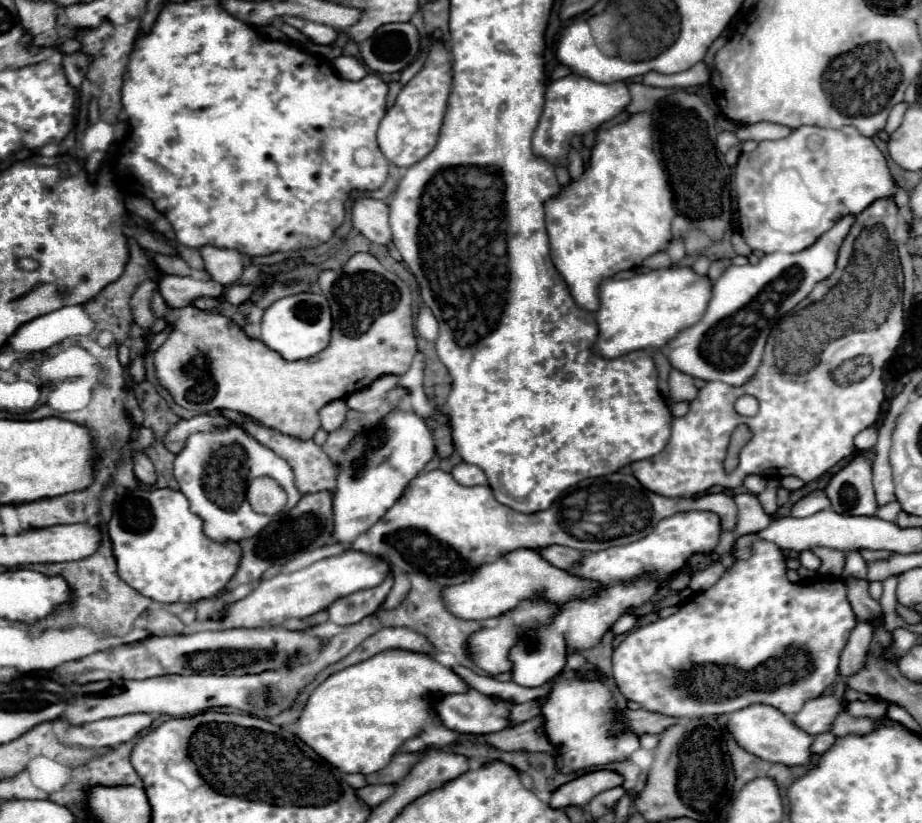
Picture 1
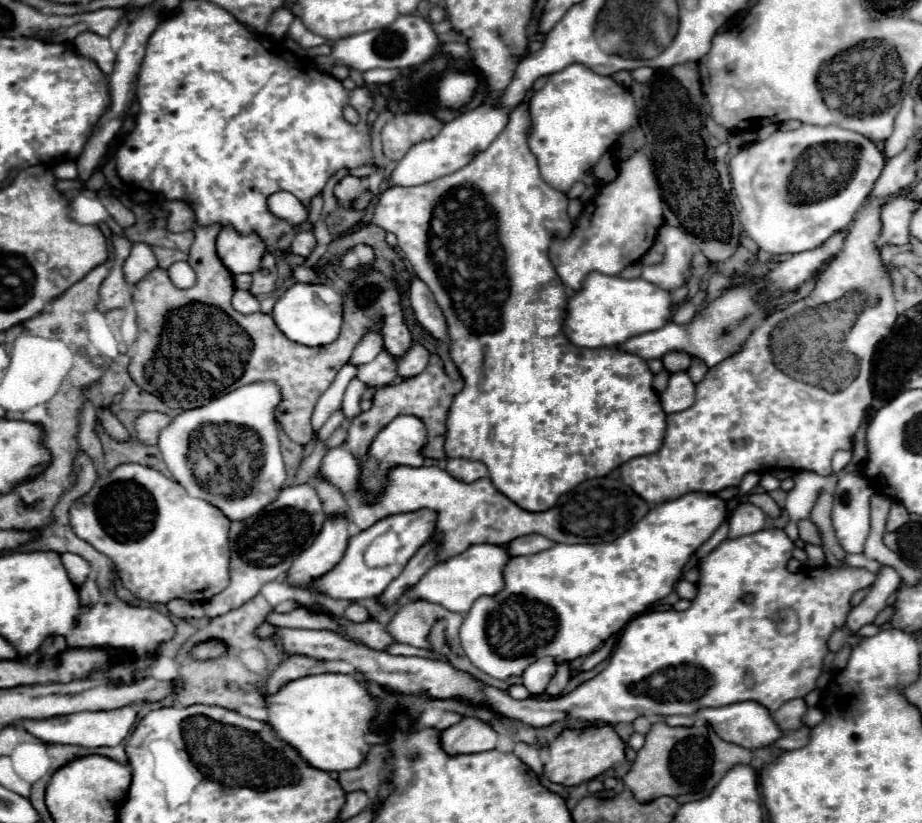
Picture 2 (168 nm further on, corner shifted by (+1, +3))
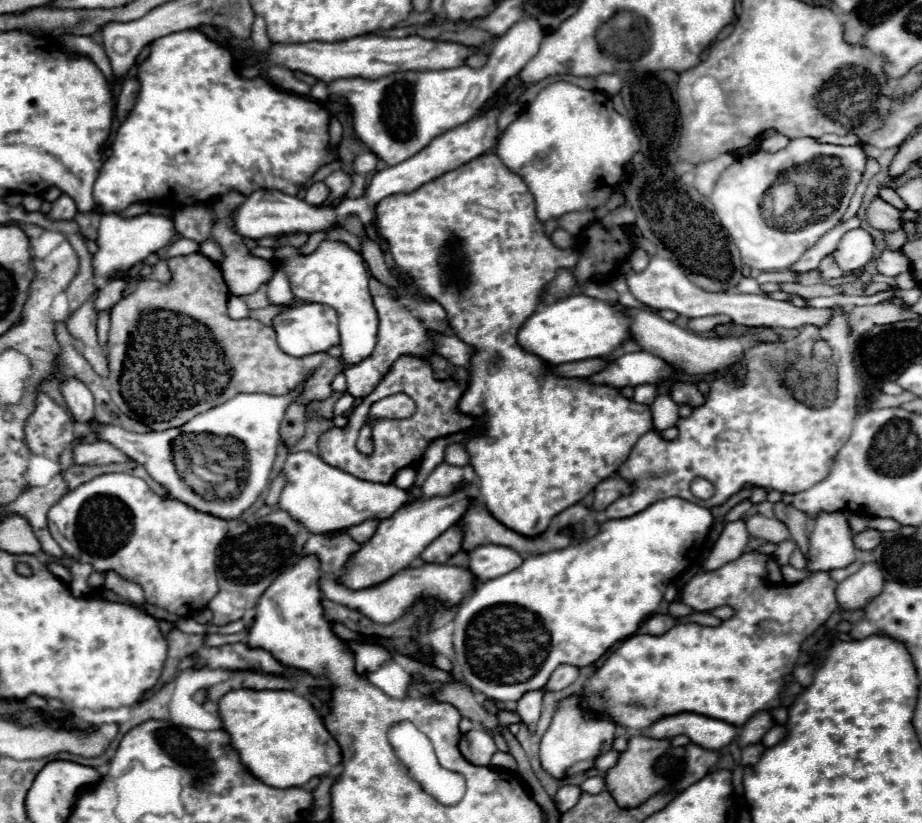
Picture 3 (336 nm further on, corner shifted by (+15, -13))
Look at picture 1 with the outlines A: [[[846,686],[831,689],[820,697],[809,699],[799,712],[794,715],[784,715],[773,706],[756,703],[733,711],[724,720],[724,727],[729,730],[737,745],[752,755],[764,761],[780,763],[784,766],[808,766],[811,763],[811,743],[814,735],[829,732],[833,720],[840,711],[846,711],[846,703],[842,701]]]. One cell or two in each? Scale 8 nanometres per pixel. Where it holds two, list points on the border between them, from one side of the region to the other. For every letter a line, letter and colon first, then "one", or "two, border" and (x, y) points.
A: two, border (790, 716), (789, 718), (793, 723), (812, 736)

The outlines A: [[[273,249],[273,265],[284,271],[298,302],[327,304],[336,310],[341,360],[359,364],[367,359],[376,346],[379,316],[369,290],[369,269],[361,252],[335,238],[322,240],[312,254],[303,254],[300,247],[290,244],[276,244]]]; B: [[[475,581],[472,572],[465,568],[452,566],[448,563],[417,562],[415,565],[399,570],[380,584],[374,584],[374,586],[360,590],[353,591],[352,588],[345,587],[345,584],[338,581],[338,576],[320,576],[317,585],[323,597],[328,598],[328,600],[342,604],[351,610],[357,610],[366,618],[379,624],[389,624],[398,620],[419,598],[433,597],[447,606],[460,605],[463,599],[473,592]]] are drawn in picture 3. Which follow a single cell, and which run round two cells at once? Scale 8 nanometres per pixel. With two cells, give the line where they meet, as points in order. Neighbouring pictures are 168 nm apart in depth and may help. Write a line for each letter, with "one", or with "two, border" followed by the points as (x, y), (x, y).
A: one
B: one

